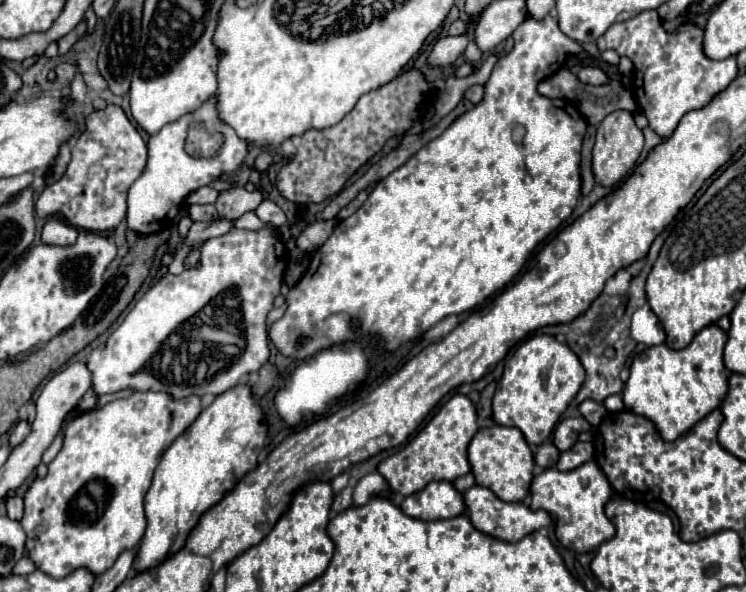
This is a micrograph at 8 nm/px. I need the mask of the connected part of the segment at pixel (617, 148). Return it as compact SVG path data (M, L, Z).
M617 110L609 114L597 128L597 140L593 146L593 176L601 186L615 186L629 176L643 150L643 132L635 126L631 112Z

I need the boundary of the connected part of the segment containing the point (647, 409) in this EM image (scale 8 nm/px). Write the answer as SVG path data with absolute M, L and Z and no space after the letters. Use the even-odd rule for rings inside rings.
M711 324L703 328L683 350L673 350L665 344L643 350L633 358L631 376L625 382L625 406L635 414L653 420L665 440L679 438L701 418L719 408L727 394L729 376L723 364L725 342L727 332L723 332L717 324Z

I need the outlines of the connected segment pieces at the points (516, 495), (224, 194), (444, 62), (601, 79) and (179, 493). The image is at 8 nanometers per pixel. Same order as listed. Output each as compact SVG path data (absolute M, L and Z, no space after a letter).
M491 426L481 428L469 444L469 464L479 486L493 490L505 502L523 502L529 496L533 480L533 452L529 450L525 436L517 428Z
M229 188L229 190L221 190L215 202L215 208L219 212L221 218L239 218L249 210L255 210L261 204L263 196L255 190L255 192L247 192L245 188Z
M467 32L459 34L459 36L447 36L447 38L437 40L437 44L433 46L433 50L429 54L429 64L435 68L453 66L455 60L465 54L467 44L469 44Z
M587 66L587 68L581 68L579 74L577 74L579 82L583 84L593 84L593 86L601 86L607 82L607 76L601 68L593 68L593 66Z
M239 384L219 394L209 408L201 410L197 420L165 450L155 468L153 484L145 496L147 530L135 554L135 572L159 566L165 558L177 554L177 550L185 546L185 540L197 526L201 514L221 502L221 498L257 466L265 438L265 416L247 384Z

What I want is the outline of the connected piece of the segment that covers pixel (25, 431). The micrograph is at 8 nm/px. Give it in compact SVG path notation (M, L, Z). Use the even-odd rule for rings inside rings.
M23 418L23 420L19 420L19 424L11 430L11 436L9 436L9 444L15 448L15 446L19 446L27 436L29 436L29 432L31 432L31 424Z

